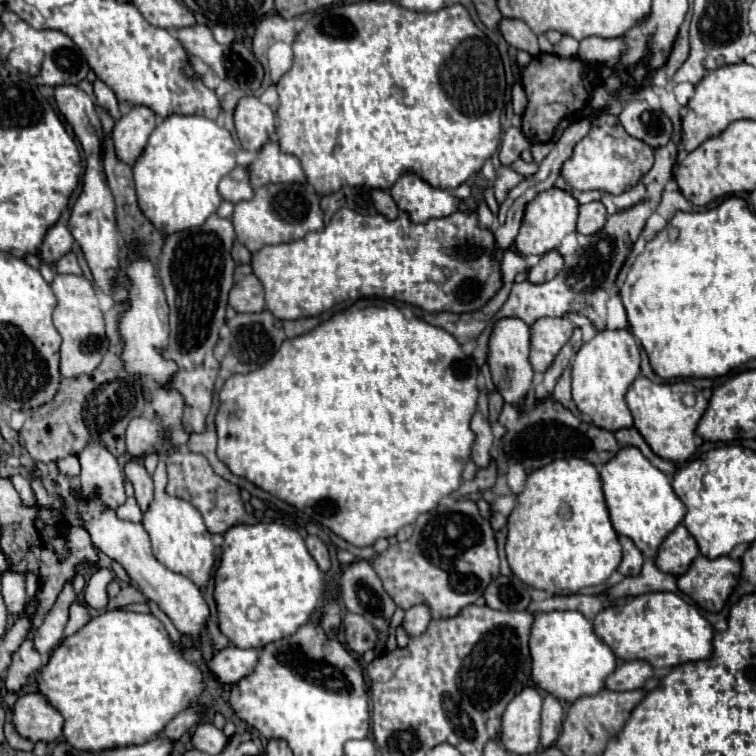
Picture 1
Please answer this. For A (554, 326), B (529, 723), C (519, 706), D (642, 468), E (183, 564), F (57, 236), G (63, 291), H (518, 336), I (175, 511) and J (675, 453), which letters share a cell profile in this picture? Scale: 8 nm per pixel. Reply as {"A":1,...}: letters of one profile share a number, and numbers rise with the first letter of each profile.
{"A":1,"B":2,"C":2,"D":3,"E":4,"F":5,"G":6,"H":7,"I":4,"J":8}

